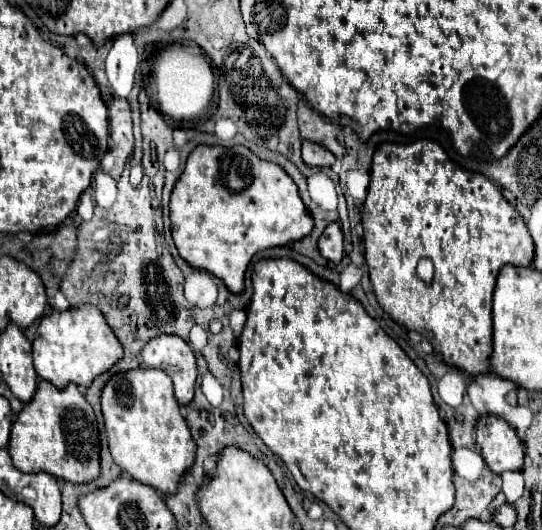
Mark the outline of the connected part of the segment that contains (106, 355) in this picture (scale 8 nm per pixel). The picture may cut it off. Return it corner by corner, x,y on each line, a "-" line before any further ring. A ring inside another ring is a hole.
82,305
62,313
52,311
50,315
42,317
32,343
32,353
38,377
58,389
66,389
70,383
90,387
98,375
112,369
124,355
120,341
102,317
102,311
94,305

